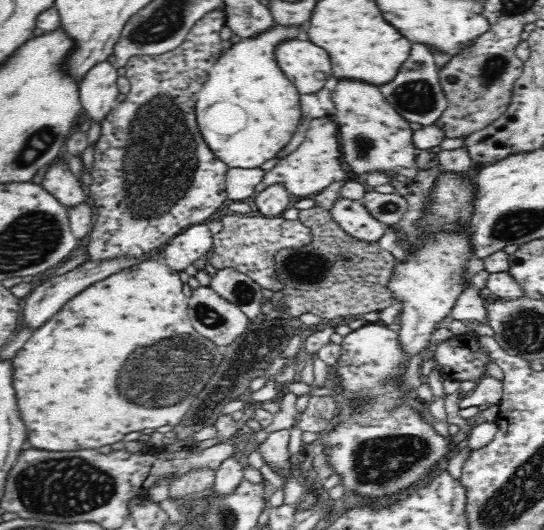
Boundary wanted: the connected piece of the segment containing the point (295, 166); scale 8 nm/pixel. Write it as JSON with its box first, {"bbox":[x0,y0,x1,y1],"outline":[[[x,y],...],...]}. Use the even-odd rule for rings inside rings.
{"bbox":[256,116,346,197],"outline":[[[331,116],[313,118],[305,134],[306,140],[301,142],[295,151],[280,159],[273,168],[264,172],[262,182],[256,186],[256,192],[266,190],[273,184],[280,184],[292,196],[313,197],[330,186],[332,182],[344,180],[346,172],[340,162],[341,151],[338,136],[338,125]]]}

